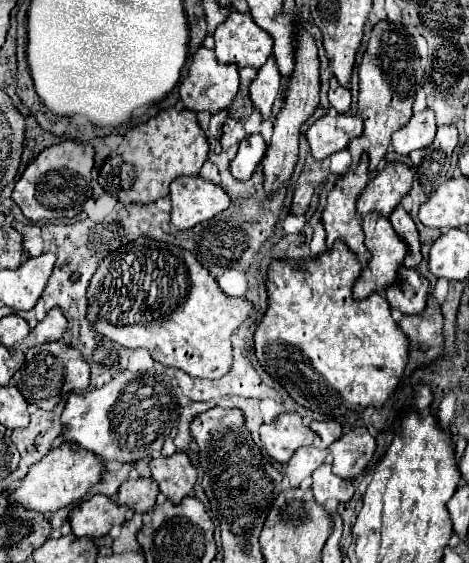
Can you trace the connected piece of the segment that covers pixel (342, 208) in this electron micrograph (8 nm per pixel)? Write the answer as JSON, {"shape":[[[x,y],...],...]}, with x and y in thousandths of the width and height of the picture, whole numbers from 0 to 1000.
{"shape":[[[768,284],[768,291],[763,291],[759,302],[742,302],[738,309],[721,313],[712,334],[708,334],[704,345],[699,345],[695,369],[691,369],[691,377],[687,377],[687,394],[691,394],[691,405],[695,405],[699,437],[708,437],[708,430],[725,423],[725,426],[738,430],[738,437],[742,437],[755,451],[772,455],[776,462],[789,458],[789,448],[785,448],[780,437],[776,437],[776,412],[772,412],[772,401],[768,401],[768,394],[763,394],[759,355],[763,355],[763,348],[772,345],[772,337],[776,337],[776,330],[785,327],[785,320],[789,320],[789,316],[785,316],[785,284]]]}

